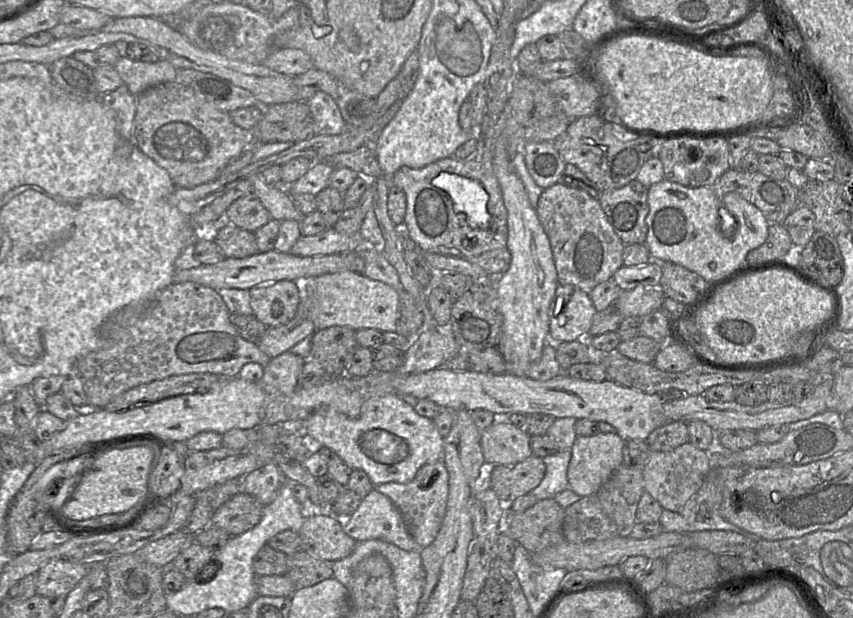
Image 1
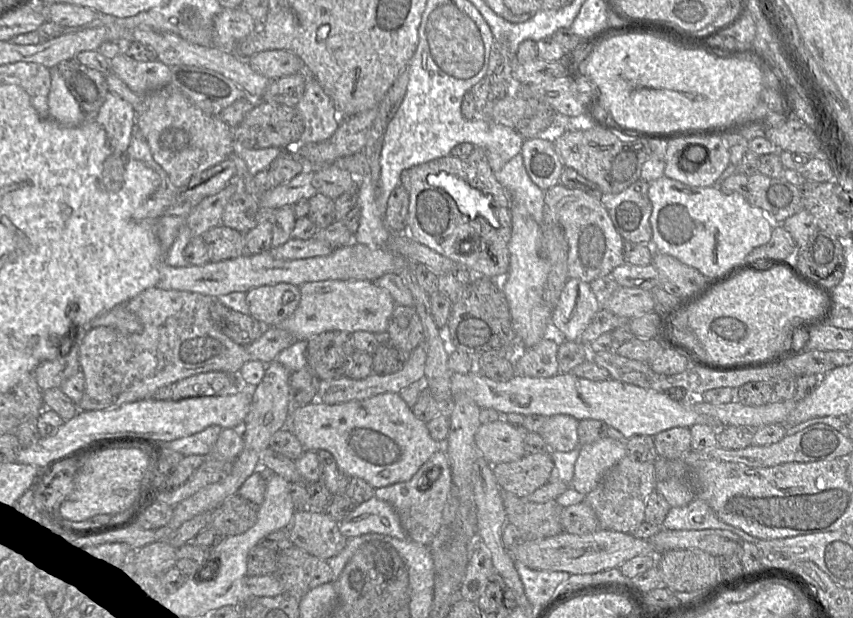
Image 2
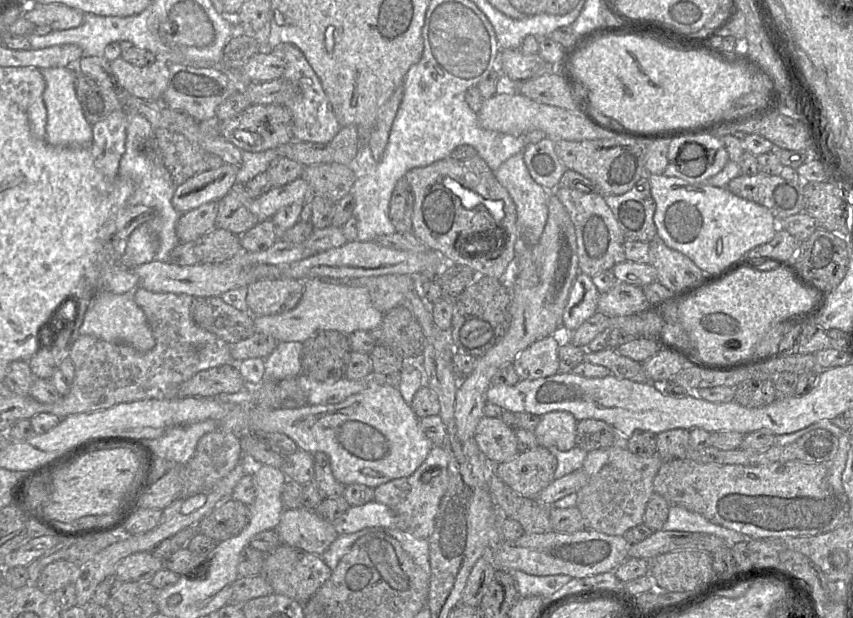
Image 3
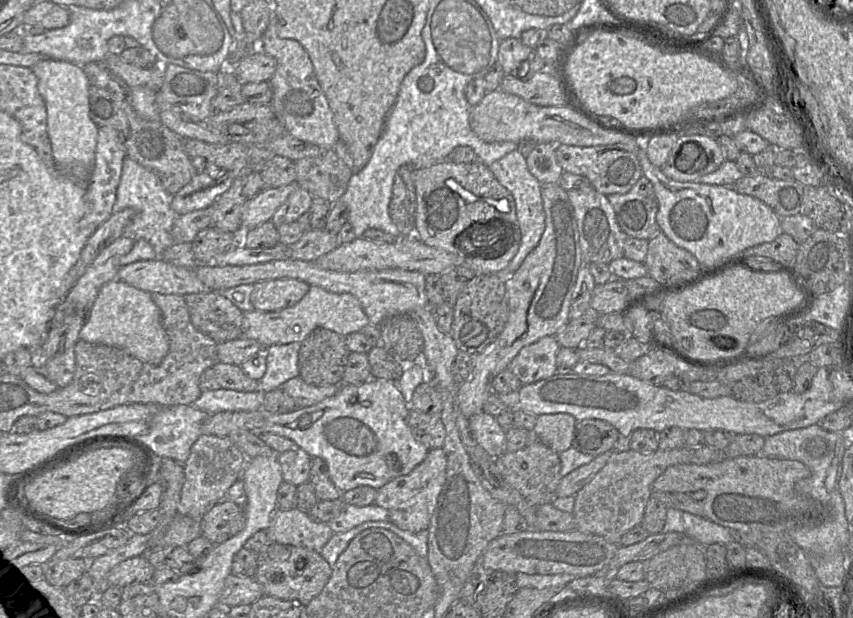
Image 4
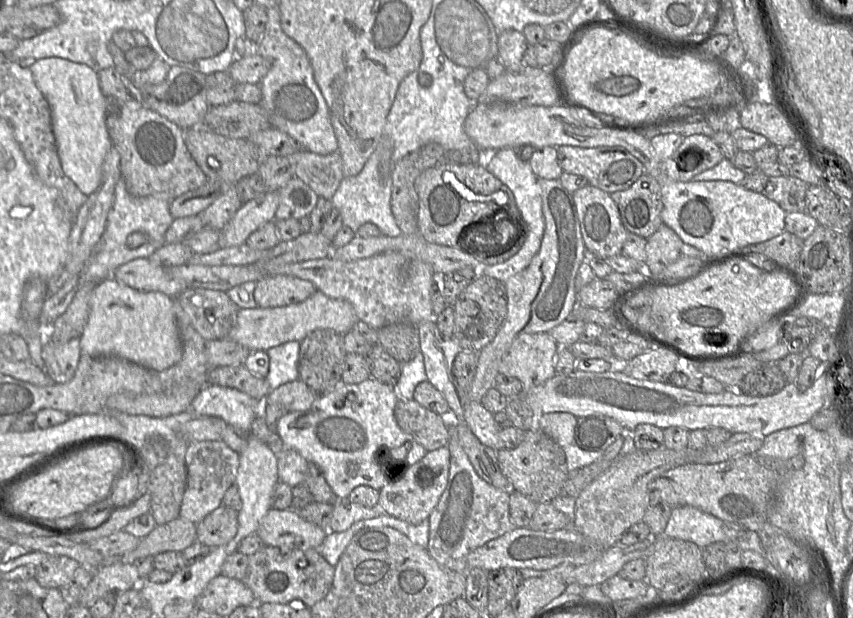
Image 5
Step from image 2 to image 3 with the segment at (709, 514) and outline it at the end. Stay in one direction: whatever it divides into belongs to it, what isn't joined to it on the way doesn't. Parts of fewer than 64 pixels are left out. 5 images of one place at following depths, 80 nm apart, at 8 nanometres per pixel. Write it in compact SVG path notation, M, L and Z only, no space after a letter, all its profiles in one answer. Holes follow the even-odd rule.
M670 506L662 530L712 534L722 538L728 547L740 542L750 541L750 538L746 535L714 524L702 515L681 506Z

